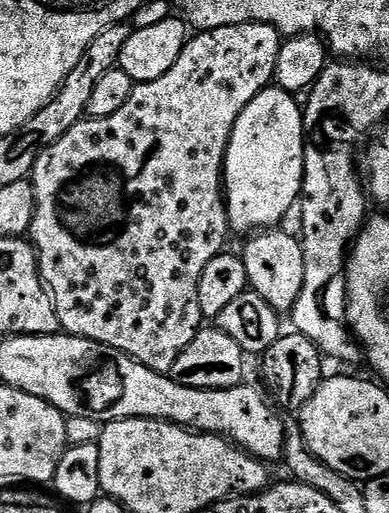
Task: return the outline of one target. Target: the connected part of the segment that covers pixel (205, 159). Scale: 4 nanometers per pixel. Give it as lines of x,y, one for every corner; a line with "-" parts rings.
264,22
234,24
233,26
223,26
222,28
214,28
213,30
197,33
195,36
189,37
188,43
182,48
182,56
178,56
178,60
174,60
174,68
170,68
170,72
166,72
166,76
158,76
158,80
150,80
149,82
133,85
130,92
130,100
126,100
126,104
122,104
122,108
118,108
118,112
114,112
114,116
109,118
85,117
78,124
74,124
74,128
70,128
70,132
66,132
66,136
62,136
50,148
46,148
42,152
42,156
36,158
36,163
30,175
30,181
34,188
34,200
36,201
34,204
34,220
32,221
32,229
30,231
30,241
33,250
36,252
36,264
40,267
40,278
44,281
48,293
52,295
52,306
56,310
56,315
60,321
60,330
63,333
73,334
86,340
94,340
98,344
114,348
118,352
130,356
135,362
141,362
143,366
159,374
168,374
171,371
174,360
178,360
178,356
190,344
190,340
194,340
196,331
201,329
202,326
202,315
198,308
198,280
202,276
202,268
206,268
206,264
210,264
210,260
214,260
214,256
222,253
225,249
224,241
227,240
228,234
230,235
228,210
224,204
224,157
226,156
228,141
230,140
230,132
234,128
238,116
246,108
246,104
250,104
250,100
254,100
254,96
258,96
260,90
267,90
272,82
274,64
278,64
278,52
280,51
281,41
282,35
274,27
267,26

